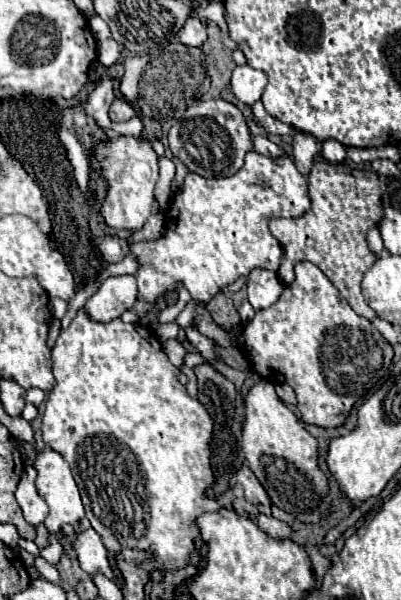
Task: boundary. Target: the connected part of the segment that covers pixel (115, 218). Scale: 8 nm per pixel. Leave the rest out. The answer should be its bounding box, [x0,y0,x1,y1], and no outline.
[93,137,159,231]

